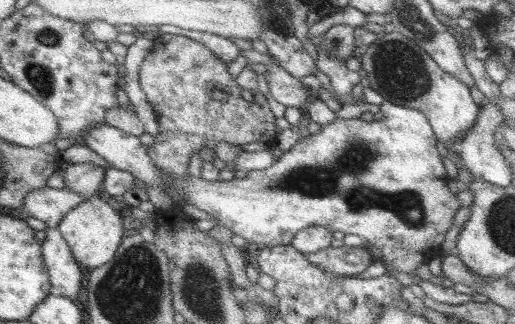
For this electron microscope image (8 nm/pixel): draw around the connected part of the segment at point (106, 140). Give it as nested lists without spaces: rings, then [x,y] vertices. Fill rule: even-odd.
[[[383,101],[380,104],[380,111],[384,117],[382,120],[364,121],[359,119],[335,119],[329,123],[329,125],[321,126],[321,129],[316,134],[309,134],[308,136],[300,138],[289,150],[283,152],[281,157],[278,157],[271,166],[262,170],[248,171],[245,177],[236,177],[231,180],[204,180],[202,177],[197,178],[190,176],[189,174],[183,176],[181,180],[171,180],[169,176],[165,176],[159,167],[155,166],[151,156],[148,154],[148,147],[141,143],[139,136],[125,133],[116,127],[107,125],[105,123],[99,123],[95,127],[91,127],[85,135],[85,145],[95,151],[97,155],[101,156],[101,159],[105,159],[109,163],[109,168],[119,169],[131,173],[133,177],[137,177],[141,183],[145,185],[151,185],[151,187],[159,187],[161,191],[167,191],[169,185],[173,185],[175,189],[179,189],[179,193],[183,195],[182,203],[189,203],[208,213],[210,217],[219,219],[220,224],[223,227],[231,230],[235,235],[242,237],[248,242],[249,249],[255,249],[256,247],[262,246],[266,248],[290,245],[293,237],[299,232],[305,230],[305,227],[325,227],[331,232],[343,232],[346,235],[358,235],[360,238],[365,239],[367,244],[375,246],[379,250],[383,251],[384,264],[388,265],[388,268],[393,268],[398,272],[403,272],[414,276],[414,284],[418,284],[421,281],[414,272],[421,264],[428,263],[433,257],[433,249],[439,247],[445,240],[446,233],[450,230],[453,224],[453,217],[457,213],[458,209],[461,208],[461,203],[457,199],[457,195],[452,193],[448,186],[448,180],[450,179],[445,166],[441,162],[443,156],[443,150],[439,146],[437,137],[433,133],[431,125],[429,125],[427,117],[421,113],[421,111],[414,110],[409,107],[399,107],[391,101]]]

